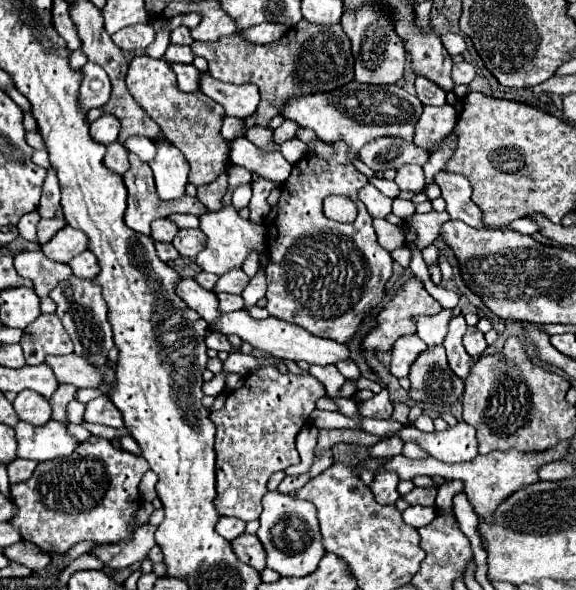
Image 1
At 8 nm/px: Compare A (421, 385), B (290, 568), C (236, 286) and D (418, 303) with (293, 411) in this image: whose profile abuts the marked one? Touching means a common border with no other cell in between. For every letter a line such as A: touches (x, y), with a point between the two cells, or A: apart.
A: apart
B: touches (261, 504)
C: apart
D: apart

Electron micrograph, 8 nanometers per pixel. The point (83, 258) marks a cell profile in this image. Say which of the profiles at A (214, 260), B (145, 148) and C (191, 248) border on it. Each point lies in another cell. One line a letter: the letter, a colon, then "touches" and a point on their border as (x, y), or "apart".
A: apart
B: apart
C: apart

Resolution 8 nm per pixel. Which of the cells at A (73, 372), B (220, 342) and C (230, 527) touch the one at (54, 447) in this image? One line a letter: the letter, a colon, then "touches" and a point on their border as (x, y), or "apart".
A: apart
B: apart
C: apart

